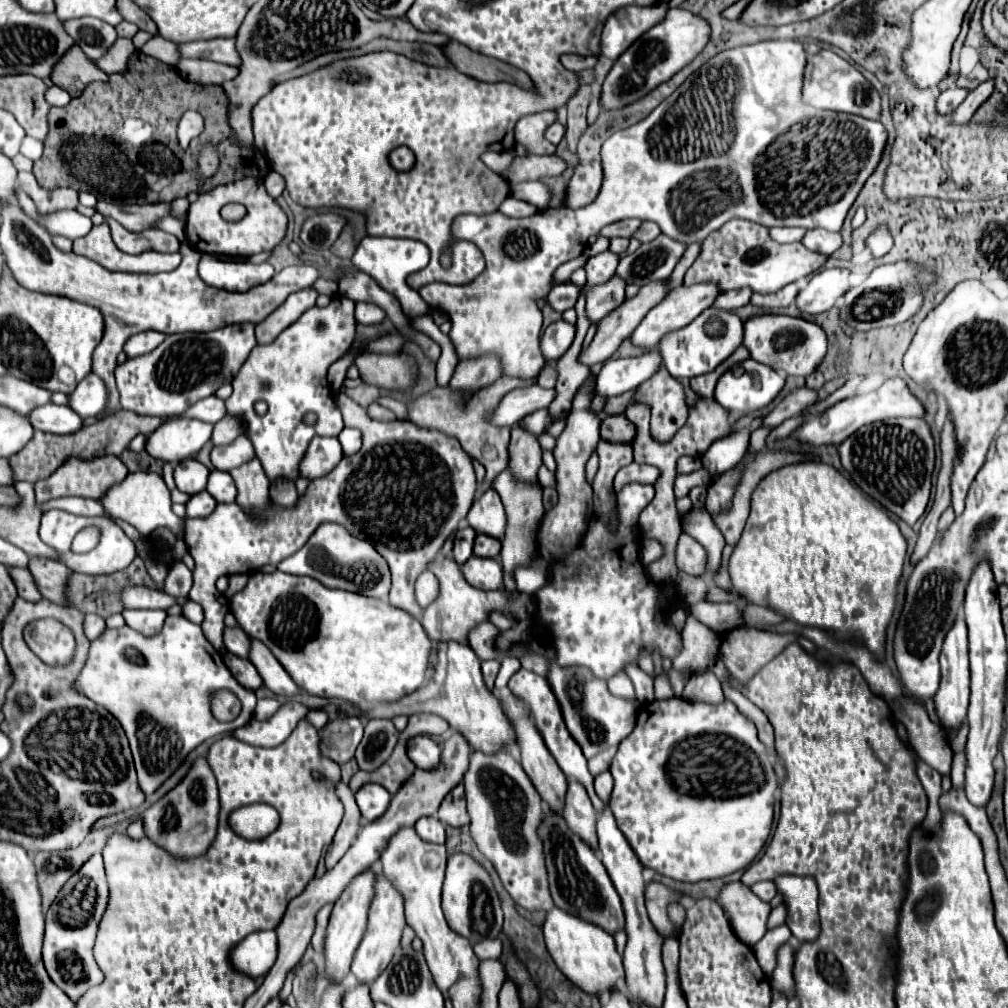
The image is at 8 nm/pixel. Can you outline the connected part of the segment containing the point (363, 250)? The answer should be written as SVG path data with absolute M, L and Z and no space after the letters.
M364 237L352 257L352 263L358 271L370 275L384 291L394 295L402 307L402 313L408 319L422 317L430 313L430 305L424 303L424 299L418 295L418 291L410 289L406 285L406 277L414 271L420 271L428 265L430 251L424 243L412 241L412 239L392 239L392 237Z

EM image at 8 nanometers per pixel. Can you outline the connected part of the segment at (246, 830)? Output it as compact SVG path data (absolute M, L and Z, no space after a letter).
M246 805L231 813L228 821L236 835L256 841L268 837L278 827L278 811L270 805Z

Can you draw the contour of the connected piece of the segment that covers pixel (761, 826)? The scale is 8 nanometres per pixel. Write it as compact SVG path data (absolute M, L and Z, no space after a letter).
M670 697L670 699L652 701L648 705L642 705L640 713L638 713L636 727L634 727L632 735L628 735L628 739L624 739L624 743L620 743L618 753L610 765L610 773L614 777L614 791L612 791L608 805L610 805L610 811L614 813L618 829L624 833L626 841L630 843L630 847L634 849L636 857L640 859L640 863L644 867L650 867L670 879L696 883L696 881L704 881L704 879L726 877L738 869L746 869L756 859L756 855L760 853L760 849L764 847L764 843L770 835L772 821L774 821L774 795L778 791L778 777L776 777L774 767L766 755L764 743L758 739L756 725L744 713L740 713L738 707L728 699L712 705L712 703L692 703L682 697Z

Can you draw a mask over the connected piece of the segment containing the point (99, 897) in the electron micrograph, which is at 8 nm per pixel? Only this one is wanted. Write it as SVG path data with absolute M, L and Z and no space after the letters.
M94 853L60 889L54 903L46 913L46 929L44 929L44 947L42 959L50 979L72 999L80 999L84 991L96 983L100 983L102 971L96 967L92 955L92 943L96 935L96 927L100 923L100 915L104 915L104 907L108 903L108 883L104 875L102 855Z

